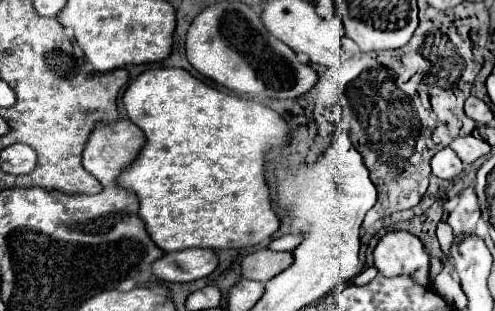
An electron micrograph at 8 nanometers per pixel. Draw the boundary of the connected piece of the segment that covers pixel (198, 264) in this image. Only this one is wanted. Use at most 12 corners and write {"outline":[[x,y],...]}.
{"outline":[[191,248],[159,258],[153,274],[165,282],[209,276],[219,258]]}

